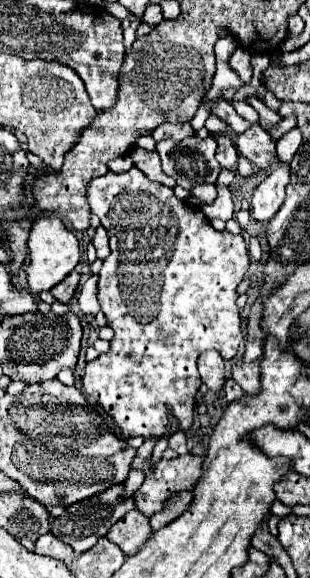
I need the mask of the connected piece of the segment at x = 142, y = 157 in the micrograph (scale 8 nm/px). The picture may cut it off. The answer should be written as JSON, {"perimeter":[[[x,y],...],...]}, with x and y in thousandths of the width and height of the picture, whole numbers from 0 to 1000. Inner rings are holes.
{"perimeter":[[[435,256],[423,263],[423,277],[435,280],[435,287],[455,287],[455,294],[500,315],[513,318],[532,318],[545,325],[565,322],[565,311],[545,308],[526,294],[519,294],[519,273],[506,263],[481,263],[481,260],[461,260],[461,256]]]}

